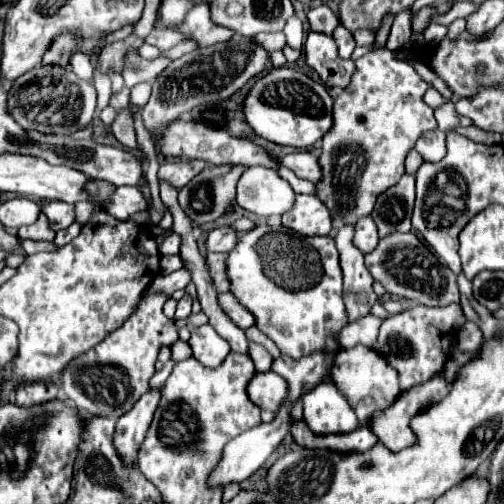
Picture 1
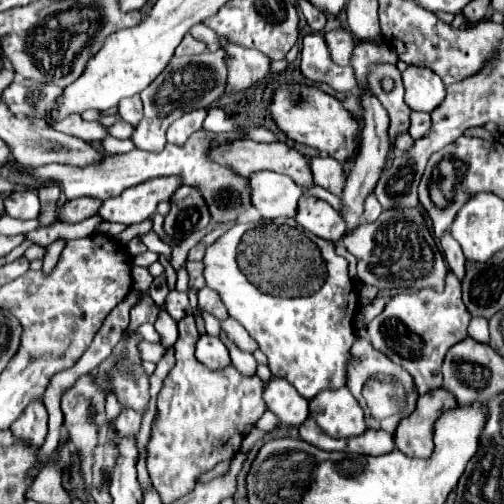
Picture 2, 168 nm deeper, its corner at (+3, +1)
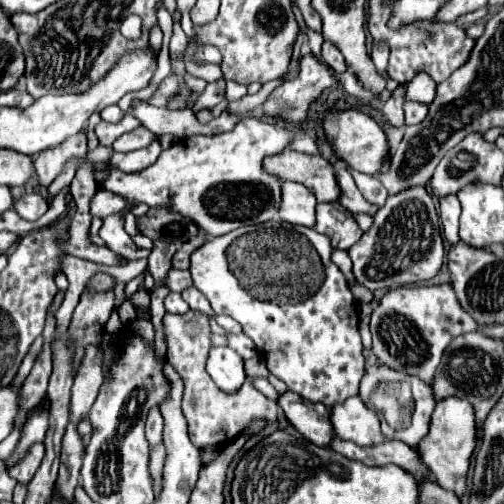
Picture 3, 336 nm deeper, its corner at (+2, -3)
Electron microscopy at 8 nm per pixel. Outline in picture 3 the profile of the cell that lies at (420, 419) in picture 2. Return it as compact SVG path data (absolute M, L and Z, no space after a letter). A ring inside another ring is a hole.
M445 398L443 402L437 402L433 420L431 420L431 430L425 436L425 440L417 446L423 462L429 466L431 474L441 482L443 488L453 490L459 498L465 496L467 490L467 472L469 472L469 462L473 456L473 450L477 446L477 424L475 424L475 414L473 406L461 398Z

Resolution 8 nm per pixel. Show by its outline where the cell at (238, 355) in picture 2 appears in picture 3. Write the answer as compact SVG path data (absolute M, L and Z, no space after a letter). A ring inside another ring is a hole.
M259 378L259 380L253 380L253 386L259 390L259 392L263 392L265 396L269 396L273 402L277 402L277 398L279 398L279 394L277 394L277 390L269 384L269 380L265 380L265 378Z

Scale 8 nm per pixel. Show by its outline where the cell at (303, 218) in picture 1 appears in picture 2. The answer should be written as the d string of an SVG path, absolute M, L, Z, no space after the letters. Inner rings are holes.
M312 196L300 198L294 220L306 230L310 230L312 234L324 240L332 240L332 242L338 242L346 230L340 214L328 202L312 198Z

